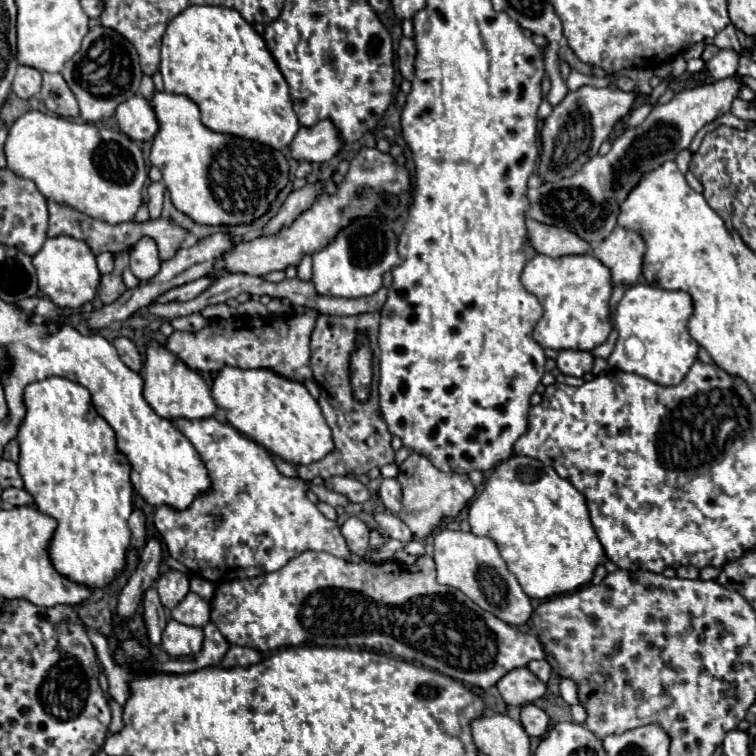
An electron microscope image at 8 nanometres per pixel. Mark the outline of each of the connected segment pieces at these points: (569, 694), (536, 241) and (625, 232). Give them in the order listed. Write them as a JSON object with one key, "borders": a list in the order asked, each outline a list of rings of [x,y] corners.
{"borders":[[[[564,678],[559,686],[560,695],[569,705],[579,703],[578,689],[575,682],[569,678]]],[[[528,218],[528,240],[534,244],[538,254],[546,256],[570,256],[570,254],[588,254],[590,244],[576,236],[570,230],[540,224],[532,218]]],[[[616,226],[608,238],[604,238],[594,256],[612,270],[614,284],[636,284],[642,274],[642,262],[646,244],[640,232]]]]}

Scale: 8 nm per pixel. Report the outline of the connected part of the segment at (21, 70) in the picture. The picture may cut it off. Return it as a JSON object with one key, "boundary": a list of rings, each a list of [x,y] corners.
{"boundary":[[[18,66],[18,74],[12,82],[12,92],[20,98],[32,98],[40,92],[42,86],[42,76],[36,68],[32,66]]]}

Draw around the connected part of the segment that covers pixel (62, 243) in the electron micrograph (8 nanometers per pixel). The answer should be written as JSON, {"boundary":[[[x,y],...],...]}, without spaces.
{"boundary":[[[54,236],[48,238],[42,250],[32,258],[38,272],[38,286],[40,290],[50,296],[50,300],[60,308],[80,308],[82,304],[90,302],[100,286],[100,270],[96,264],[96,256],[84,240],[72,236]]]}

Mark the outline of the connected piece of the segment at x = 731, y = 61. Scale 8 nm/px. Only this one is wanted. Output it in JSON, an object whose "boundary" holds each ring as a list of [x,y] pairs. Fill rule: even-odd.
{"boundary":[[[724,48],[720,50],[710,62],[706,62],[706,70],[712,78],[716,80],[724,80],[724,78],[730,78],[736,74],[738,70],[738,54],[730,48]]]}

